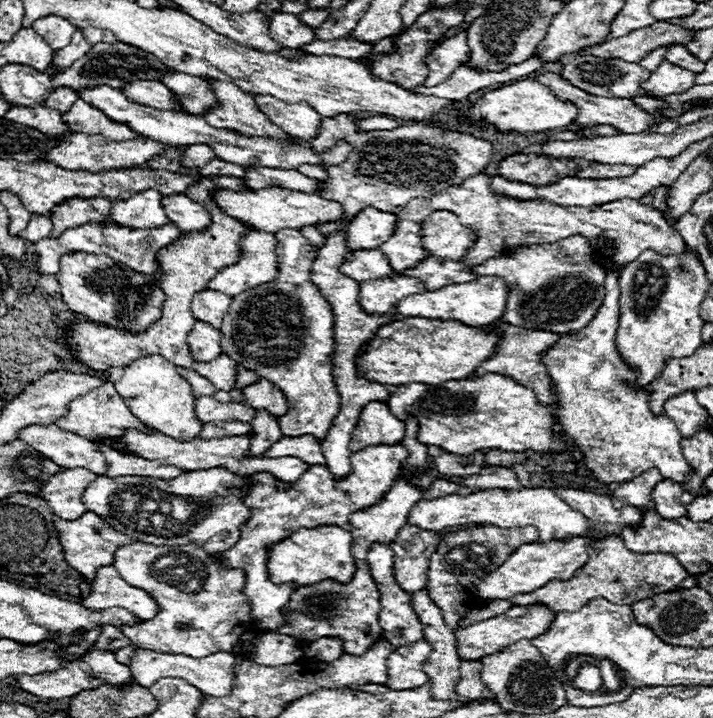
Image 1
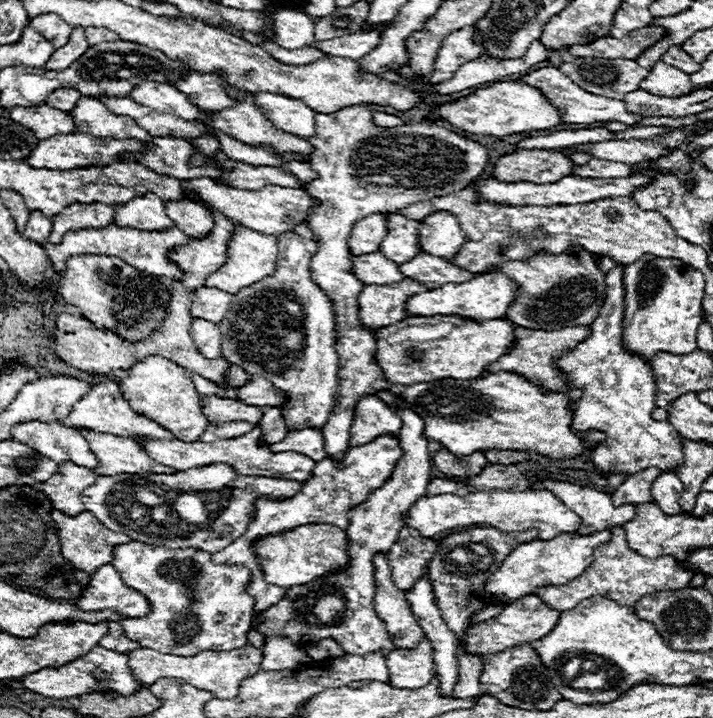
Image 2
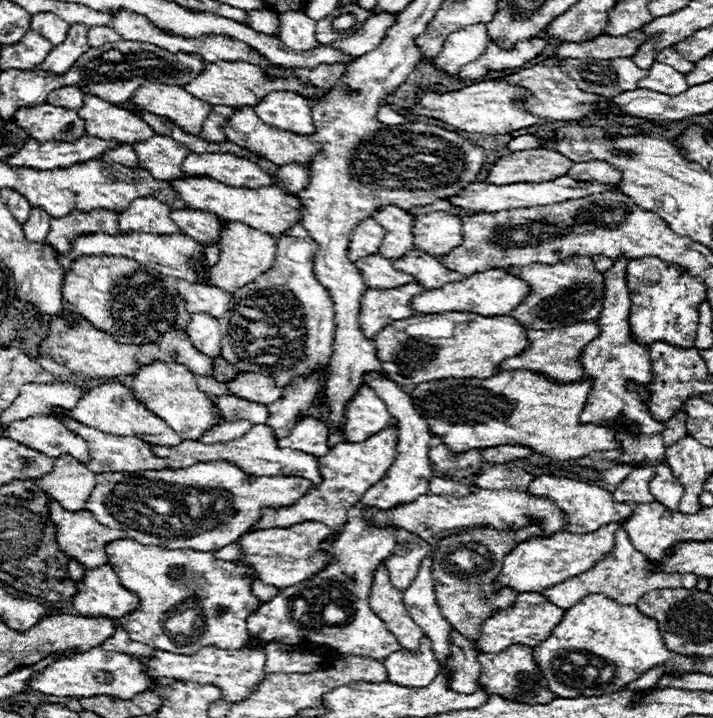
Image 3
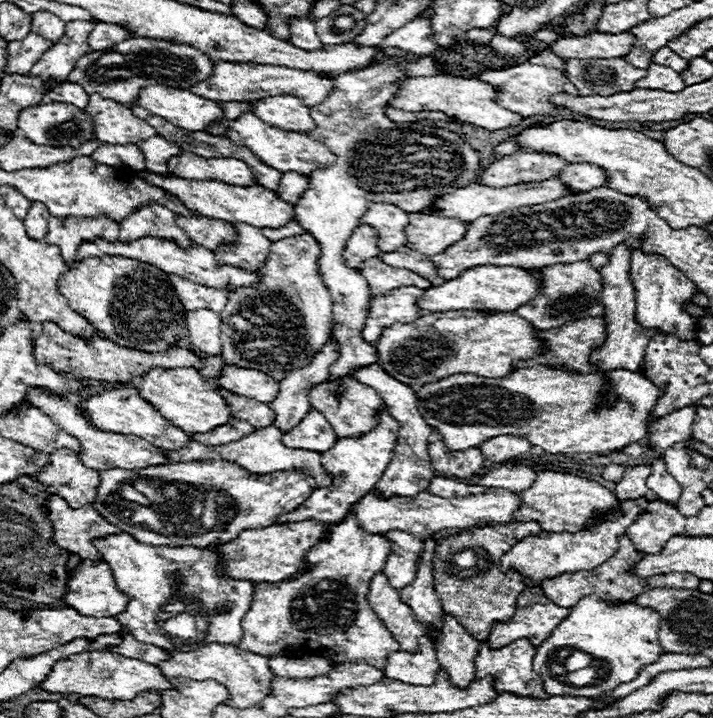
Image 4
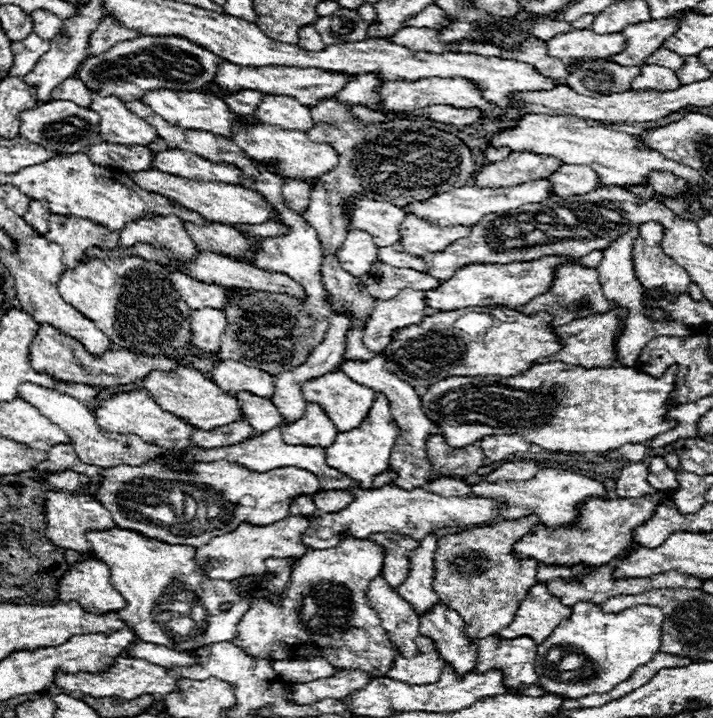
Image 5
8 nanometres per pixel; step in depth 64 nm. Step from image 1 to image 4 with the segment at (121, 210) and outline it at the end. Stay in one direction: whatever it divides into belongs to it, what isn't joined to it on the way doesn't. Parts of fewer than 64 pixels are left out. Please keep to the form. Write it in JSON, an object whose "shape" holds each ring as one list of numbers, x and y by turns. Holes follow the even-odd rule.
{"shape":[[142,204,128,218,120,222,120,240,134,240,142,236,178,240,182,246,188,246,188,236,174,222,176,214,162,204]]}

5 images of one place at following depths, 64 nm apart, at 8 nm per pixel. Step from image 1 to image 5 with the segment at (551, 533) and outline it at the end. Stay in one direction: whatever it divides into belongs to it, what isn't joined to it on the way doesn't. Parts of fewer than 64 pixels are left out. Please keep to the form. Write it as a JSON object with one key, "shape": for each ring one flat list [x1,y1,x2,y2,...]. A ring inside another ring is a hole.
{"shape":[[382,486,376,490,352,490,356,494,354,502,346,506,346,510,338,514,326,514,324,518,314,518,314,502,312,496,298,496,296,502,290,506,290,512,294,516,304,516,310,522,308,536,304,536,304,542,312,550,322,550,322,548,332,548,338,546,340,534,348,530,352,536,358,538,368,538,370,534,378,532,398,532,406,534,416,540,424,540,430,532,438,528,468,528,468,526,478,526,486,522,498,522,500,520,500,504,492,498,482,498,482,496,452,496,452,498,442,498,436,496,424,488,404,492,398,490,396,486]]}

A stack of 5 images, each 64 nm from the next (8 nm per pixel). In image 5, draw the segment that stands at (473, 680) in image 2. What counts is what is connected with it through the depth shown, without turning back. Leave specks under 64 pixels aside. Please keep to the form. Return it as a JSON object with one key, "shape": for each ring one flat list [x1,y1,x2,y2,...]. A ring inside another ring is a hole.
{"shape":[[438,604,434,610,420,616,420,626,422,634,434,640,440,658,450,664,456,674,474,670,478,648,466,636,464,622,454,610]]}

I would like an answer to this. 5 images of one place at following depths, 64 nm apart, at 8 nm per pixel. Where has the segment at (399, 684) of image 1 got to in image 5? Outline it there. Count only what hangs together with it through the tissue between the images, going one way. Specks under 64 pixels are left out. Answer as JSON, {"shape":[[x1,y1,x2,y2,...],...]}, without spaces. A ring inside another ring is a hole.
{"shape":[[418,636,418,648,420,652,414,658,404,658,402,654,396,654,394,664,386,676,406,684,434,684,446,664,438,658,434,640]]}

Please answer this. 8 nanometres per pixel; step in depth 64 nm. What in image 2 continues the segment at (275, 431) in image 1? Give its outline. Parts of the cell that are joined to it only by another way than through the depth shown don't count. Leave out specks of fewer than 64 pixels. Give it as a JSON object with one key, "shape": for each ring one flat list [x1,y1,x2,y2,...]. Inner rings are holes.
{"shape":[[268,406,262,408,262,420,258,422,258,426,262,430,262,442,264,444,280,442,288,434,280,408,268,408]]}

